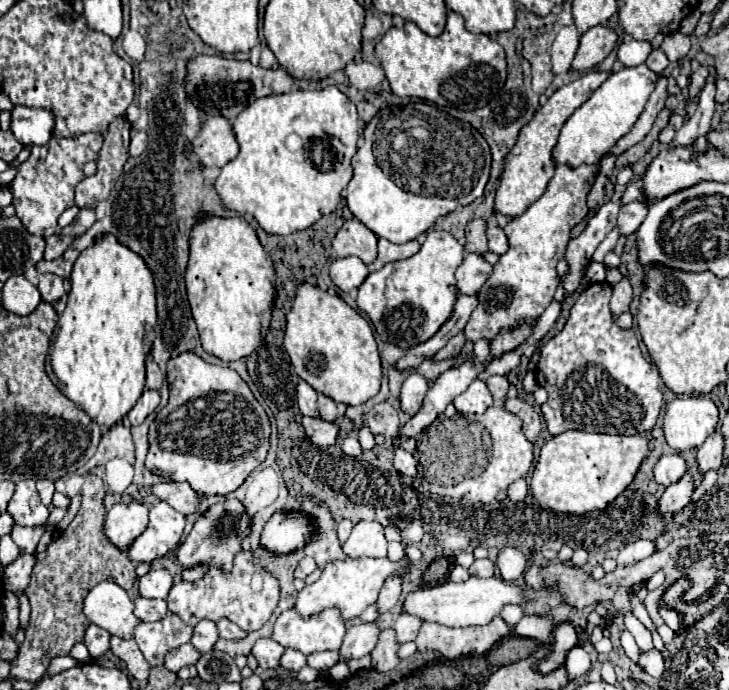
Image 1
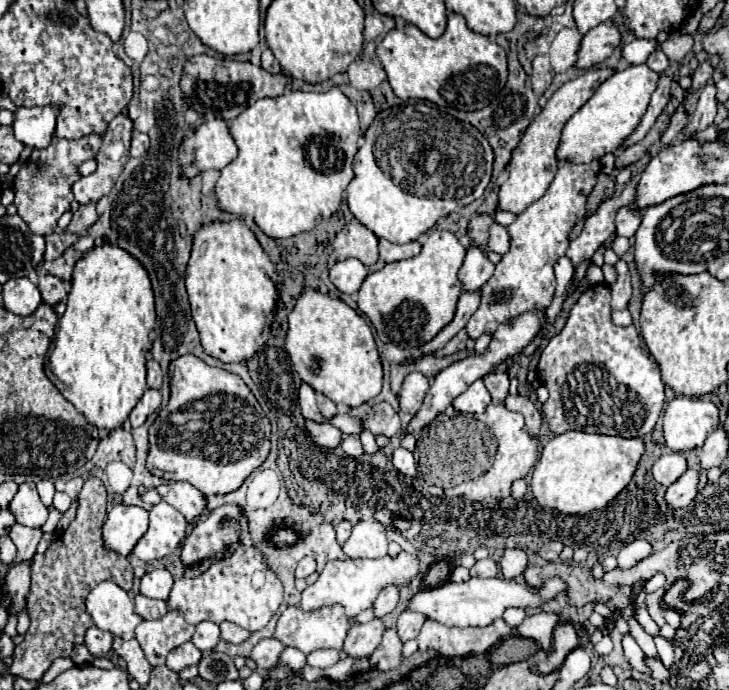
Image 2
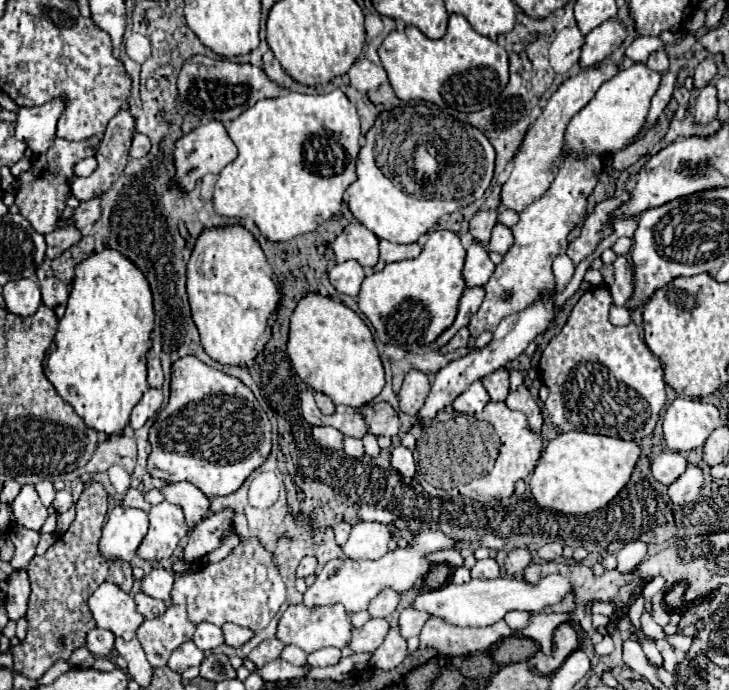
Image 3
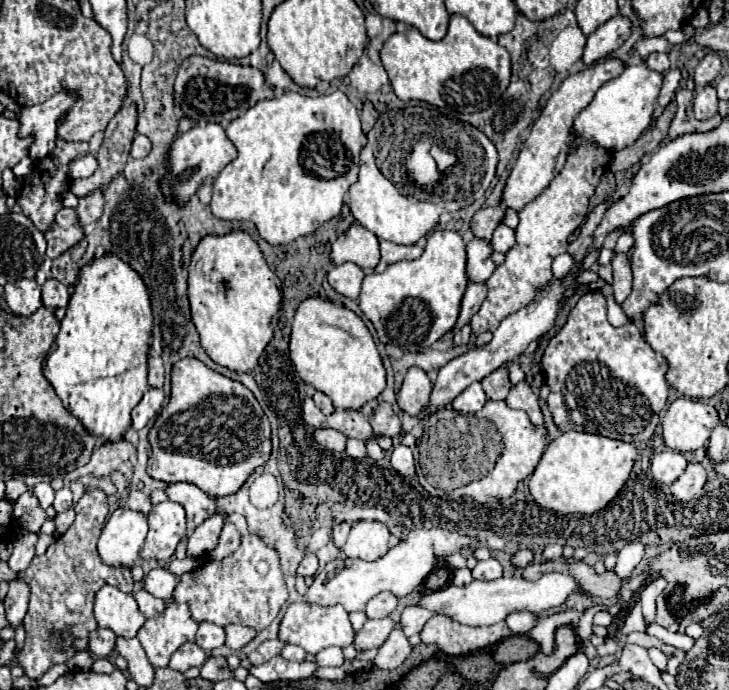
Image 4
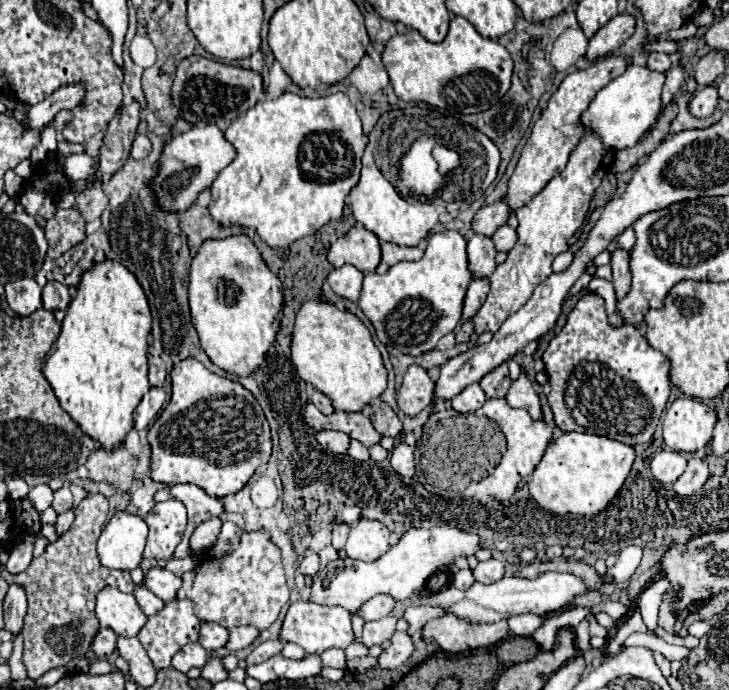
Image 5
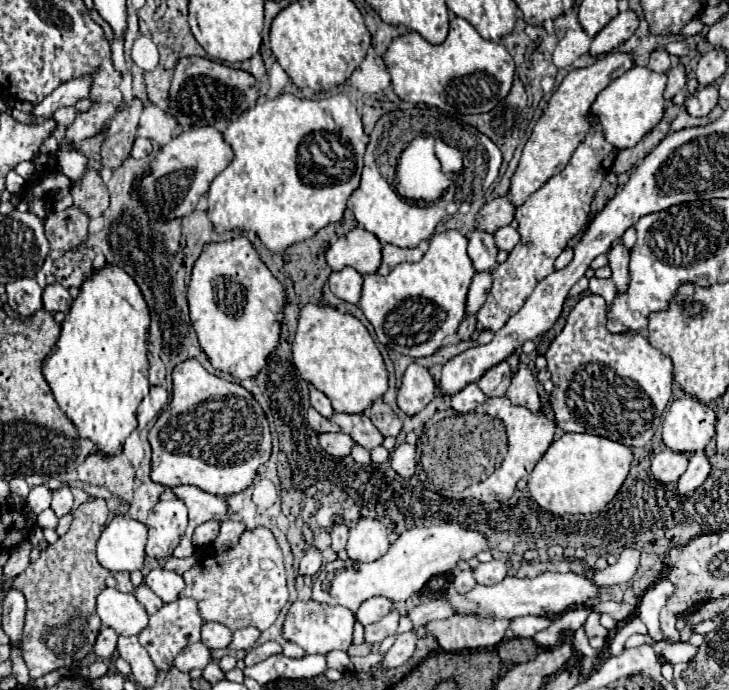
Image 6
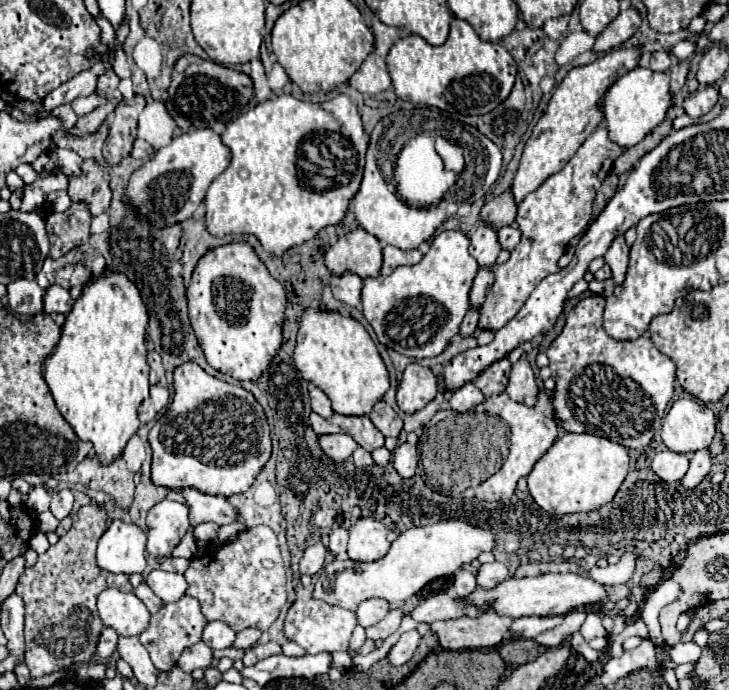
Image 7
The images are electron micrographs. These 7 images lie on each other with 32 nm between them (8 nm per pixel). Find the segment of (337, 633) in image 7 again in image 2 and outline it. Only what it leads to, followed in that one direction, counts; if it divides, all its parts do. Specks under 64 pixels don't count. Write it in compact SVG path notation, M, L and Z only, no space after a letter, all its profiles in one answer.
M338 604L320 608L320 610L312 610L312 612L304 612L298 606L288 606L282 612L282 616L278 618L274 638L280 640L284 646L294 646L294 648L300 648L304 654L310 654L310 652L320 650L320 648L342 650L344 640L348 636L348 630L350 630L350 620L344 614L344 608L338 606Z

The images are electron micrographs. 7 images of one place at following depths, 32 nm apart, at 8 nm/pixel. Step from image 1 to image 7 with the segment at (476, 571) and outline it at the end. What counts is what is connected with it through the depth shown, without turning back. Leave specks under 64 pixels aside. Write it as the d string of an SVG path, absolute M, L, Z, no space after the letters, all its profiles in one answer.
M502 562L482 564L482 568L478 570L478 576L476 576L478 586L482 586L482 588L494 588L494 586L498 586L500 582L504 582L508 578L510 578L510 572Z

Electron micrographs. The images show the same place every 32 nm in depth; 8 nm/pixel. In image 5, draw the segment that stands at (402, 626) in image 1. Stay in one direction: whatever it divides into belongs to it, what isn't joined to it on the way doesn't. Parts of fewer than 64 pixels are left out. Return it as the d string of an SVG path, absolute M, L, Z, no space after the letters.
M420 604L420 606L412 606L404 612L404 618L410 622L408 634L416 634L418 630L422 630L422 626L432 620L432 618L440 618L450 614L444 606L432 606L432 604Z

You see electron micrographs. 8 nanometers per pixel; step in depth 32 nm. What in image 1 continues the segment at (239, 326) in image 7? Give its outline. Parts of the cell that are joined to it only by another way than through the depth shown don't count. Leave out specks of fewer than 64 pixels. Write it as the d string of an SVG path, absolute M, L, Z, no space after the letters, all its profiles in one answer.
M212 216L196 224L190 240L186 288L192 316L208 354L232 362L250 356L264 344L276 296L274 282L272 260L244 218Z

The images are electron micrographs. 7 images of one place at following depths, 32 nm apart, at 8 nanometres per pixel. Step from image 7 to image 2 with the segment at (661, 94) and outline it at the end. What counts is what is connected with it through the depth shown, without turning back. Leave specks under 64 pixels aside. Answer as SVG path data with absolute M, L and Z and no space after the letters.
M646 64L628 66L626 70L610 76L594 92L594 96L566 122L562 130L562 144L558 148L558 158L572 162L588 162L594 158L602 158L608 152L616 152L622 146L622 142L634 134L642 116L646 114L658 78L660 74L650 70Z

